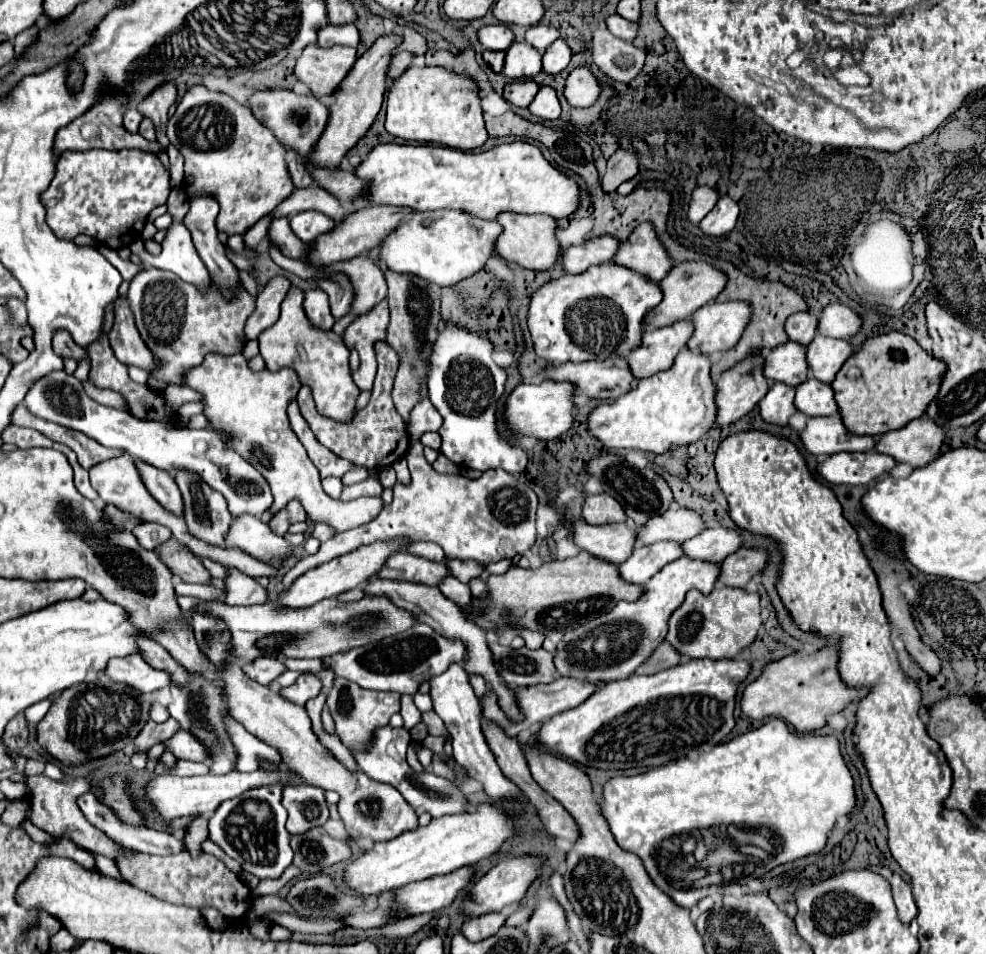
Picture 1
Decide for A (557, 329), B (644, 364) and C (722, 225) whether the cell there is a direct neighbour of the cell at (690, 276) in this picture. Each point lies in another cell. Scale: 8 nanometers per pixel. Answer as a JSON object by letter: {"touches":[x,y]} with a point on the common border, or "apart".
{"A":{"touches":[655,307]},"B":{"touches":[667,325]},"C":"apart"}

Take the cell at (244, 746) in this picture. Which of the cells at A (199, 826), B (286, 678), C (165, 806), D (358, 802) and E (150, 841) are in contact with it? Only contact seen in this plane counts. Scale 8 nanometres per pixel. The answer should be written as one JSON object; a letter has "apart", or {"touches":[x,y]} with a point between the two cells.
{"A":"apart","B":"apart","C":{"touches":[245,772]},"D":{"touches":[258,738]},"E":"apart"}

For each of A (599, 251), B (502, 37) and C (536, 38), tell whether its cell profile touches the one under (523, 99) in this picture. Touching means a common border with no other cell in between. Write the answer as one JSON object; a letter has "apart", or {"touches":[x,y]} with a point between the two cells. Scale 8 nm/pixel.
{"A":"apart","B":"apart","C":"apart"}

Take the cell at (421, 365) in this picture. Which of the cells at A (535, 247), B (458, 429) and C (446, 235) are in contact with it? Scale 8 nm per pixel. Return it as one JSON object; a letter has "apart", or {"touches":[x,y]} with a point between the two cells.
{"A":"apart","B":{"touches":[430,356]},"C":{"touches":[409,275]}}

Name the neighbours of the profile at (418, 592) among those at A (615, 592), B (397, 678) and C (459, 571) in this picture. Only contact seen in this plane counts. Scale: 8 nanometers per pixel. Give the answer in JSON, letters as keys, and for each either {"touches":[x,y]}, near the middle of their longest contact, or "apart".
{"A":{"touches":[473,620]},"B":{"touches":[448,637]},"C":"apart"}

